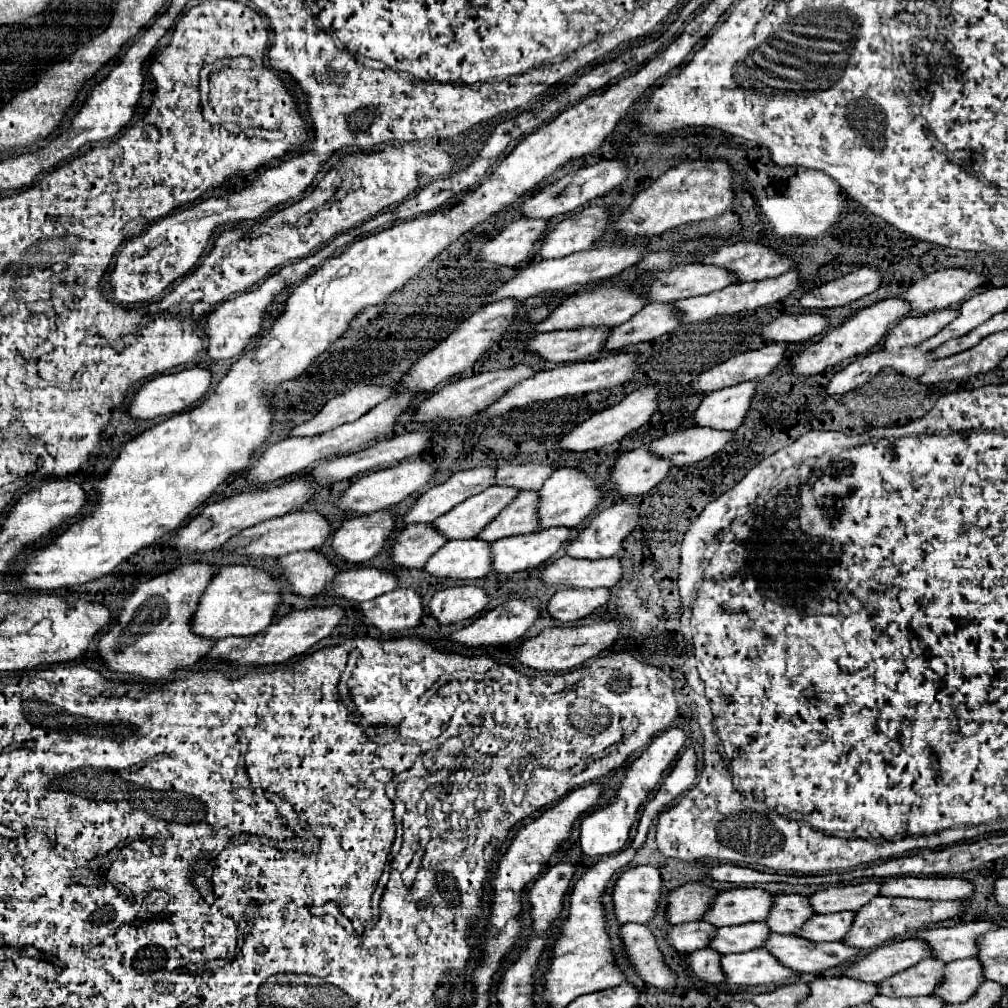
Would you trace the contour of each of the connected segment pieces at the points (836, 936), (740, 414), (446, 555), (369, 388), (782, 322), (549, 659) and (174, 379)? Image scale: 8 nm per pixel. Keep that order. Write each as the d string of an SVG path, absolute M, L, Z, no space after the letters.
M831 913L831 915L815 915L811 917L805 927L797 933L809 941L823 943L823 941L839 941L843 939L851 925L855 913Z
M745 381L727 389L707 393L695 411L695 425L713 429L737 429L751 407L759 381Z
M477 537L447 541L427 563L425 571L435 577L479 579L489 575L489 545Z
M357 385L353 389L347 389L345 393L329 399L313 419L291 429L289 435L311 437L331 431L343 423L355 421L361 415L365 415L371 407L385 401L391 395L391 389L391 385Z
M787 313L777 317L767 327L761 327L759 333L765 341L787 341L799 343L809 341L831 325L831 319L821 313Z
M609 619L609 621L595 621L589 625L577 625L577 627L549 627L537 637L531 637L523 641L517 649L517 655L523 665L533 667L537 671L569 671L573 667L579 667L587 663L589 659L601 655L605 649L609 649L617 635L621 631L621 621Z
M191 367L191 369L183 369L179 373L171 373L171 375L159 375L151 381L147 381L133 397L131 405L129 405L129 413L131 417L137 419L155 419L155 417L171 417L177 413L183 413L187 409L191 409L191 405L195 405L199 399L203 399L207 395L211 387L211 371L203 369L203 367Z

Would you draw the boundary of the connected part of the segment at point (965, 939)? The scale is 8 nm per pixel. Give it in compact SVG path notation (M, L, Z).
M971 921L959 923L955 927L927 929L923 933L915 933L915 937L929 943L933 957L949 963L965 957L975 957L979 937L993 929L997 929L997 923L993 921Z

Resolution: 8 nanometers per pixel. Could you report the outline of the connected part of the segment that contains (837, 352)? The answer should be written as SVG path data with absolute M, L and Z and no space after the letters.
M901 295L887 297L887 299L881 299L881 301L873 303L873 305L869 305L869 307L859 309L857 313L849 315L839 327L833 327L819 343L809 345L801 353L801 357L795 361L795 373L803 375L803 377L811 377L811 375L823 373L827 367L839 365L845 359L861 357L865 353L869 353L885 337L885 333L895 323L899 323L905 315L909 315L909 305L905 305L905 301L901 301Z

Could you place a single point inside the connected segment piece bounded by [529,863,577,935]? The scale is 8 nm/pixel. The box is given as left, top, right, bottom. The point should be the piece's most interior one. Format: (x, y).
(547, 895)

